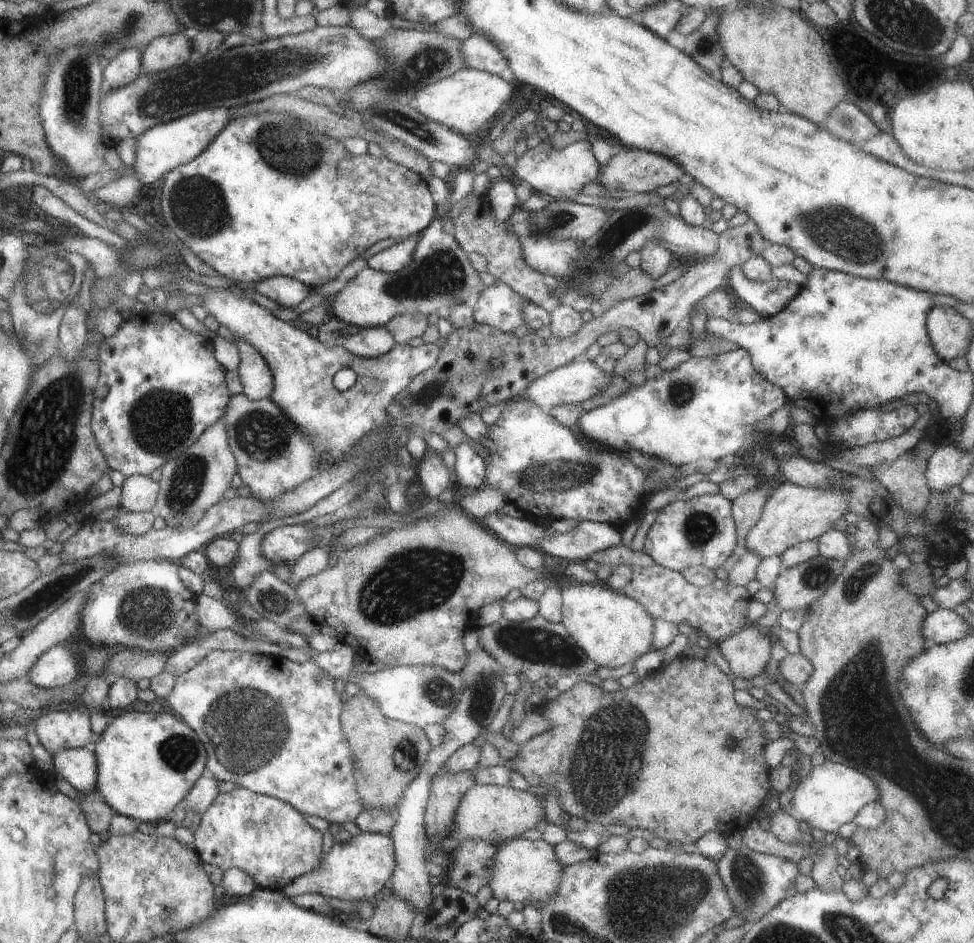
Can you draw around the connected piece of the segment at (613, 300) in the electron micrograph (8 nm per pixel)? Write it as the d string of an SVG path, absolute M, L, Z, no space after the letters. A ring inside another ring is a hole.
M640 266L632 267L626 274L619 276L602 295L596 296L596 301L609 309L620 301L645 295L654 289L656 284L657 280L646 274Z

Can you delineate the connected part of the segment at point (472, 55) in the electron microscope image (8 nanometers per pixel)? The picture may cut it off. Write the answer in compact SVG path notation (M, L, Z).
M472 33L466 40L461 40L461 55L465 68L500 75L508 65L503 52L491 40Z

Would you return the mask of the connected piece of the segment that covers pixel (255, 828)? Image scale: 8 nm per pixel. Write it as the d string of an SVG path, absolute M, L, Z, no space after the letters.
M235 787L229 792L218 793L209 804L209 807L201 814L198 828L193 832L192 847L196 850L198 856L205 865L214 865L220 867L224 871L233 868L243 870L252 877L257 887L281 891L289 882L292 882L295 878L303 874L313 871L315 867L319 865L322 857L322 842L324 842L322 835L322 832L314 829L306 819L304 819L301 812L298 812L293 806L290 806L290 804L286 804L283 800L268 795L261 795L242 787Z

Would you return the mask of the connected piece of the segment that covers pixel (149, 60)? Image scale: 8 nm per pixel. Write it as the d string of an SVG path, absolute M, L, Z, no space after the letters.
M190 32L155 38L141 52L139 74L154 74L182 66L193 55Z

